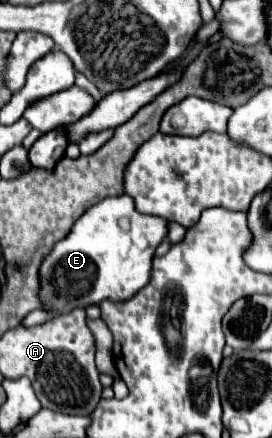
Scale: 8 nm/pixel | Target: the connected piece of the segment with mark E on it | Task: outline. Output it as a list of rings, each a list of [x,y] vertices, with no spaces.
[[[130,195],[106,197],[92,205],[72,227],[66,239],[56,243],[40,267],[40,297],[46,309],[68,313],[104,299],[126,301],[148,285],[156,247],[168,235],[168,219],[136,211]]]

